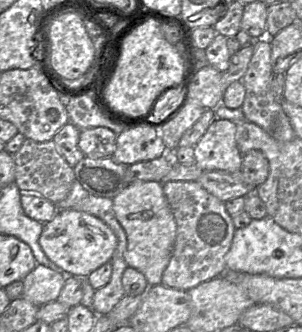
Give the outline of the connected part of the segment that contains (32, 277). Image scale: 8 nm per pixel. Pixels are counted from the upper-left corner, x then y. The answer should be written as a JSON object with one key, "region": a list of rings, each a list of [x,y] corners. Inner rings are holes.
{"region":[[[42,264],[36,267],[22,280],[22,298],[41,307],[56,301],[65,283],[64,276]]]}

